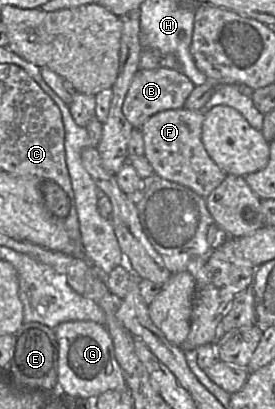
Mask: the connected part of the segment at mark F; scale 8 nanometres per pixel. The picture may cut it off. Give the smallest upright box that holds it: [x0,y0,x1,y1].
[140,108,226,198]

